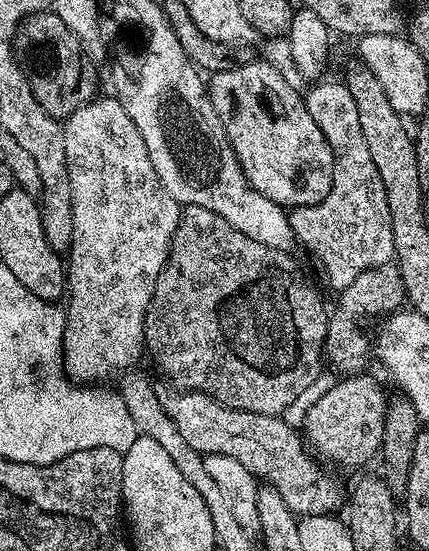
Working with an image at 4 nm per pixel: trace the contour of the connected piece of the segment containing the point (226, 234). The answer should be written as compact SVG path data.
M186 205L179 215L178 228L174 232L174 240L171 243L170 254L167 257L167 265L161 270L157 278L157 286L153 290L151 305L147 311L147 321L143 338L146 351L151 352L155 360L163 360L159 364L162 375L169 381L172 376L175 379L171 381L176 389L186 390L188 392L203 392L207 396L214 398L218 404L223 404L227 408L236 408L245 410L253 414L265 414L266 416L278 416L283 414L291 402L296 401L300 393L306 389L325 368L325 345L329 339L327 333L327 312L323 309L323 300L307 285L307 280L303 277L301 269L295 265L294 255L277 251L273 247L265 246L264 243L256 242L253 238L246 237L236 227L230 226L225 218L219 214L214 214L203 206Z

